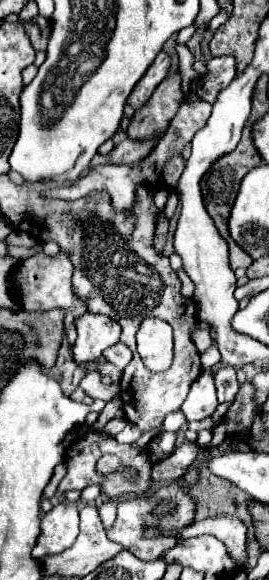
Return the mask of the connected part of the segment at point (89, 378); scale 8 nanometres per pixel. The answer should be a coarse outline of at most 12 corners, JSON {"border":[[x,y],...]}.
{"border":[[96,371],[87,372],[79,386],[94,400],[110,401],[119,384],[103,384]]}

